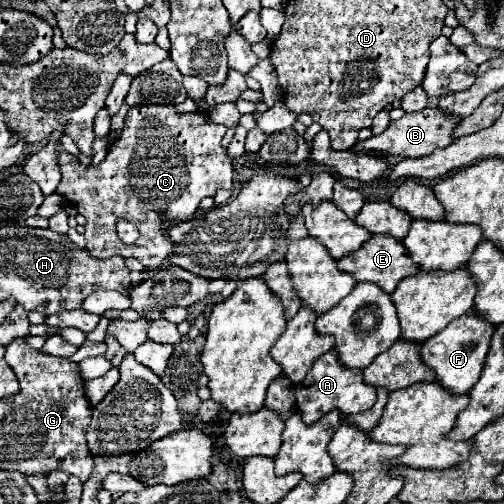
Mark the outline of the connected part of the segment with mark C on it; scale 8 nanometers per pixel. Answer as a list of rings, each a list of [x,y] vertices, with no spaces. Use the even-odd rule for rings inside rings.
[[[142,105],[128,111],[120,137],[110,145],[106,157],[98,165],[88,165],[88,167],[82,165],[78,157],[70,155],[58,141],[56,153],[58,153],[62,181],[56,193],[68,199],[78,209],[78,213],[86,217],[84,237],[88,251],[100,259],[120,253],[122,257],[136,257],[148,269],[160,267],[174,251],[172,241],[168,239],[166,233],[172,227],[168,223],[176,225],[186,219],[192,219],[194,211],[198,209],[204,197],[216,195],[218,189],[232,189],[232,161],[220,143],[224,133],[226,127],[212,123],[202,111],[180,115],[172,105]],[[118,217],[132,221],[140,229],[140,239],[134,245],[124,245],[118,239],[114,227]]]

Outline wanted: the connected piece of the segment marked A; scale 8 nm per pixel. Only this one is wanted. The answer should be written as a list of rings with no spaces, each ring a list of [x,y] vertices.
[[[330,349],[328,353],[324,353],[312,365],[312,369],[304,377],[304,381],[300,385],[296,385],[294,389],[296,389],[298,411],[302,413],[304,423],[308,423],[308,425],[314,423],[314,421],[318,421],[324,413],[336,409],[336,407],[344,415],[352,415],[352,413],[368,411],[376,403],[376,387],[364,383],[364,371],[360,371],[360,369],[348,369],[348,367],[340,365],[340,357],[336,355],[336,349]]]

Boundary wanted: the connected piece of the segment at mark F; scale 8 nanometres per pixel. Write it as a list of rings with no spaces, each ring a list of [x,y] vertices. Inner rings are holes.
[[[474,311],[468,315],[462,315],[450,325],[446,325],[440,333],[424,341],[422,359],[426,361],[430,369],[436,371],[436,381],[442,387],[454,393],[468,393],[484,369],[484,361],[490,351],[490,339],[492,339],[494,329],[496,325],[492,325],[484,317],[478,317],[478,313]]]

